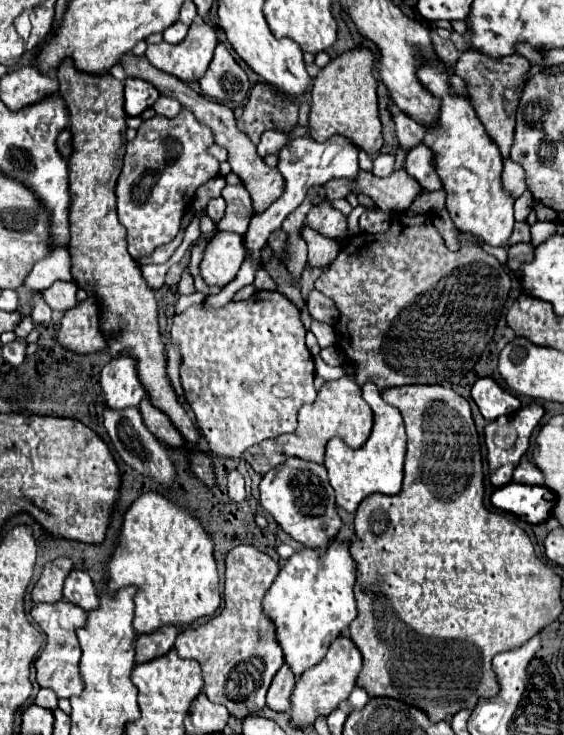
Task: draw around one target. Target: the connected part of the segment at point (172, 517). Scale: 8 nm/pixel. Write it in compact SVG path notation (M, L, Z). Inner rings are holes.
M155 491L143 493L125 513L121 543L115 549L109 563L109 577L107 577L109 595L115 595L121 587L127 587L127 585L137 587L137 593L133 597L135 601L133 629L137 635L149 635L153 631L159 631L165 625L187 627L201 617L215 615L215 611L221 605L219 577L217 577L217 567L213 559L213 541L203 531L199 519L195 519L189 511L173 505L171 499Z

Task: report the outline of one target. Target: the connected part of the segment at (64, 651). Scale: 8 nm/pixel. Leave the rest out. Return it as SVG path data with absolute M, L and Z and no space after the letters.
M59 601L59 603L53 603L53 605L39 603L39 605L33 607L31 617L35 619L35 623L41 627L41 631L47 637L43 651L35 659L37 683L41 687L53 689L59 699L61 697L69 699L73 695L79 695L83 691L83 679L81 679L81 673L79 673L81 649L79 649L75 631L87 623L87 611L83 611L81 607L75 607L73 603L67 603L67 601Z

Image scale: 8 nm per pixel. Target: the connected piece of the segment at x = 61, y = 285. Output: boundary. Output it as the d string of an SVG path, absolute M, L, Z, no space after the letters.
M57 281L57 283L53 283L47 291L43 291L43 297L45 297L45 303L47 303L53 311L65 313L67 309L71 309L71 307L77 305L75 293L77 293L77 285L75 285L73 281L71 281L71 283Z

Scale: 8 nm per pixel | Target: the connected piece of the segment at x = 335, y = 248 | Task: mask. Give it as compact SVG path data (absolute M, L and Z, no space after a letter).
M311 229L303 231L303 239L309 245L309 265L311 267L327 267L329 263L335 261L339 253L339 245L335 239L327 239Z

